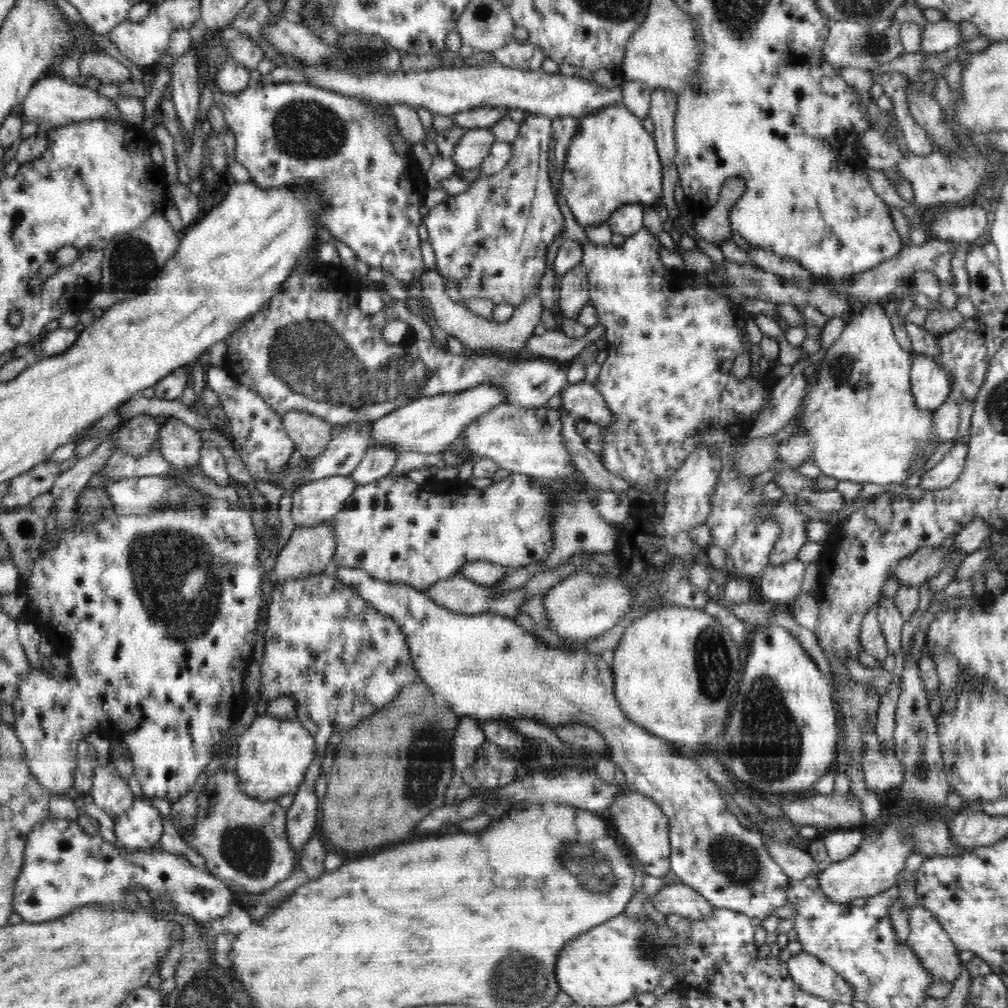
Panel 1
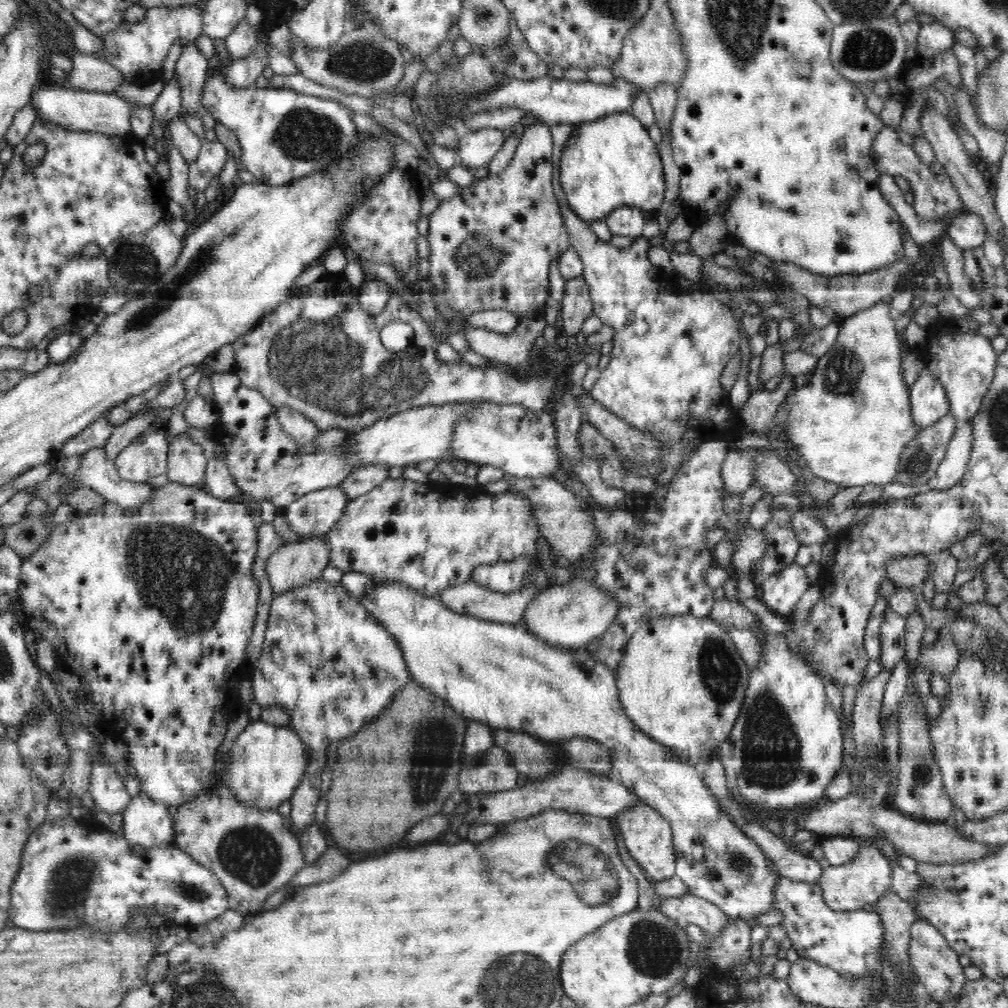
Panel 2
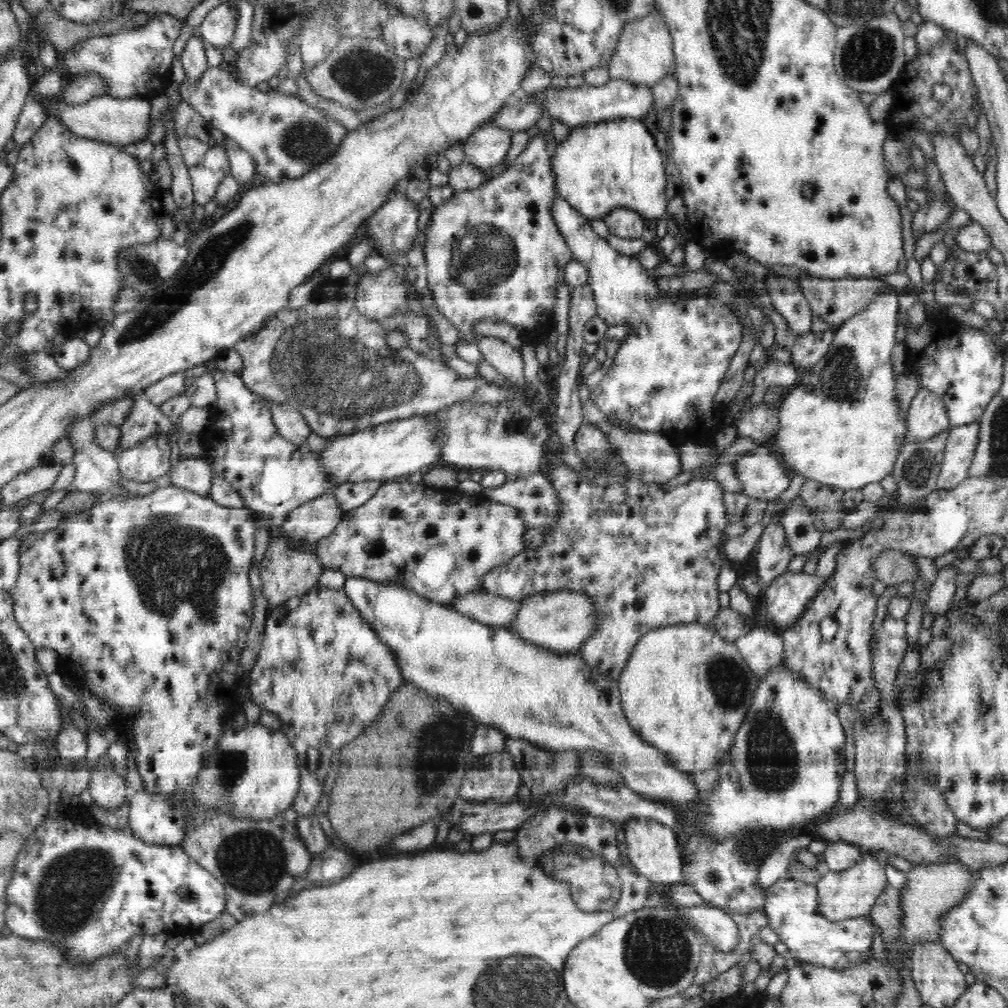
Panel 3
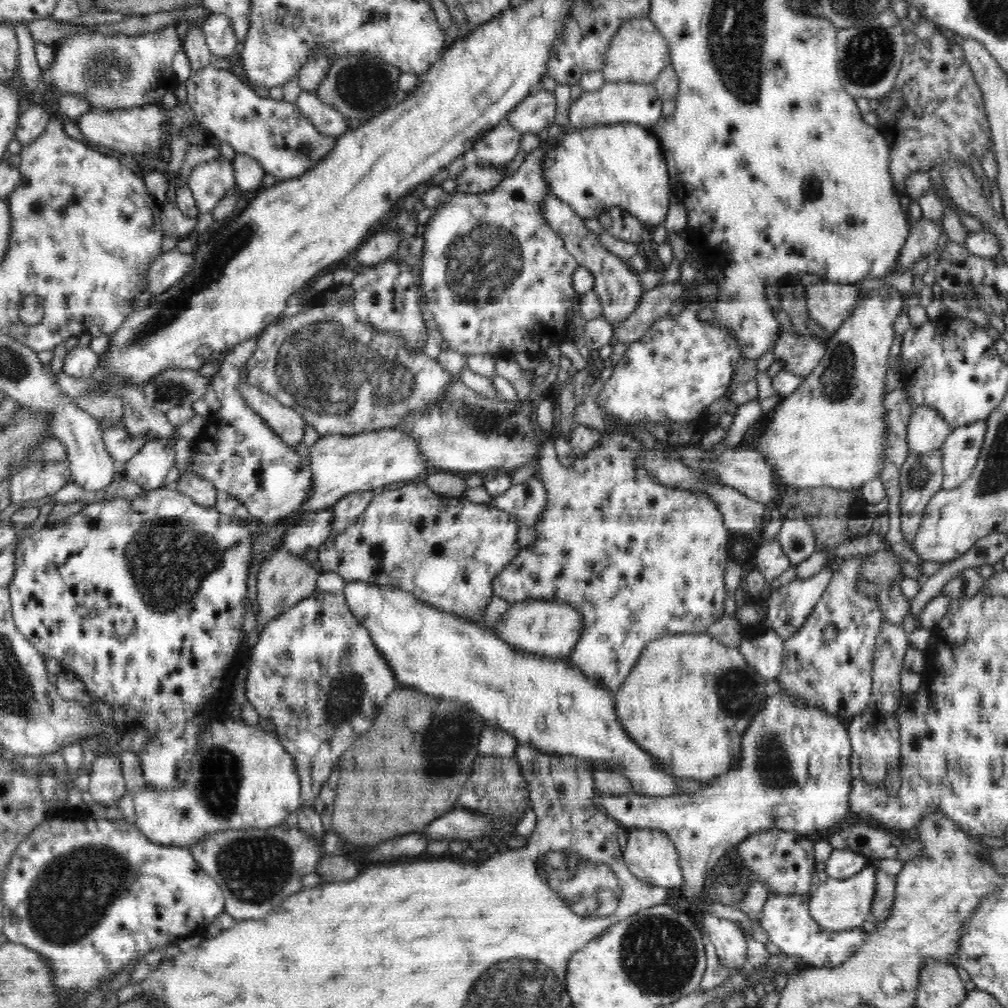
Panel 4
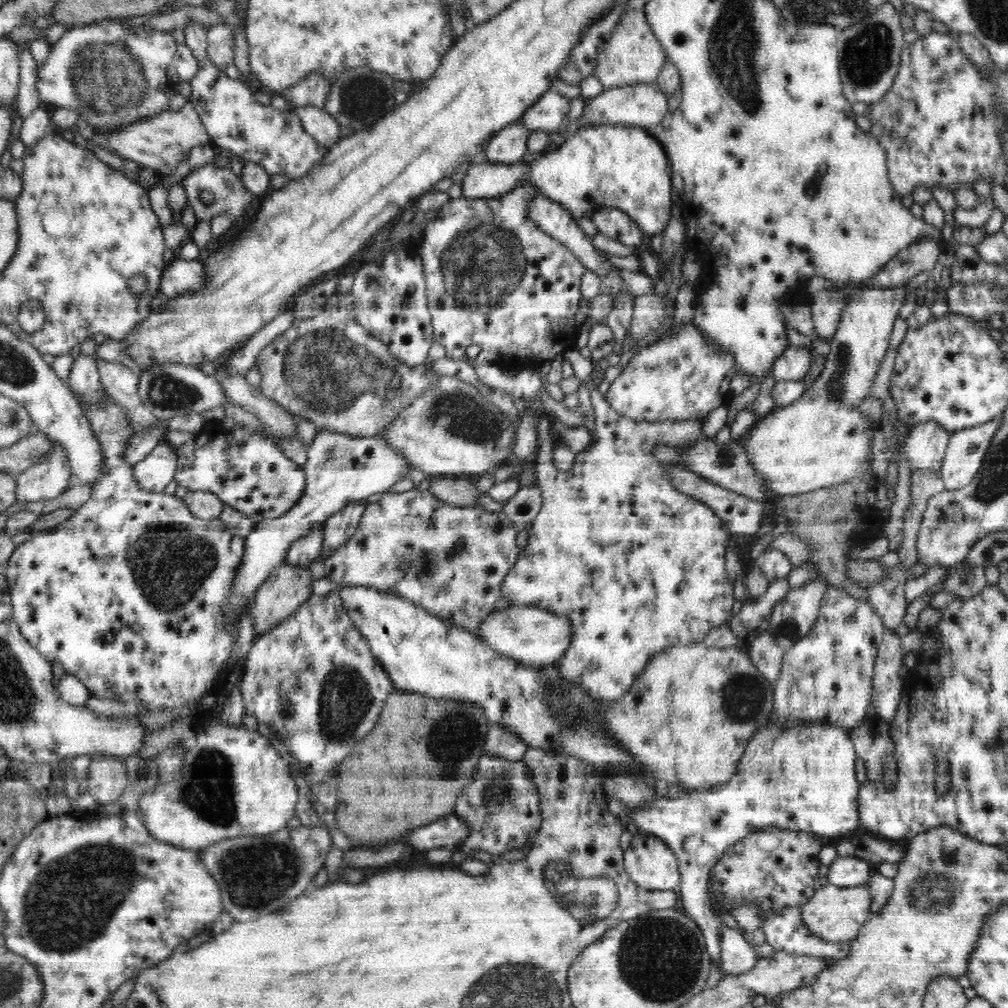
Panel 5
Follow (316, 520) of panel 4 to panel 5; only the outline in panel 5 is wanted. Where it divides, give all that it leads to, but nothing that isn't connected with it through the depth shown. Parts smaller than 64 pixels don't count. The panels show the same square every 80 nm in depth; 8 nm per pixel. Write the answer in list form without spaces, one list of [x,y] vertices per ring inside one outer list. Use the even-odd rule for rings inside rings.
[[[322,527],[311,530],[308,534],[298,537],[288,548],[284,562],[298,567],[308,568],[316,557],[322,555],[324,531]]]

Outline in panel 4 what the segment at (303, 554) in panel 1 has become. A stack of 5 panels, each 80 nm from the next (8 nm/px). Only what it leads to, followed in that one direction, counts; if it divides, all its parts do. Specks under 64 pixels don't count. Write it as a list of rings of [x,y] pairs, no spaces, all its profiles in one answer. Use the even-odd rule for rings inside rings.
[[[284,545],[274,549],[267,556],[267,560],[261,564],[257,574],[257,602],[259,604],[257,621],[259,626],[262,627],[275,619],[282,611],[287,611],[299,600],[312,596],[317,589],[316,584],[320,573],[321,571],[308,562],[307,558],[290,553]]]

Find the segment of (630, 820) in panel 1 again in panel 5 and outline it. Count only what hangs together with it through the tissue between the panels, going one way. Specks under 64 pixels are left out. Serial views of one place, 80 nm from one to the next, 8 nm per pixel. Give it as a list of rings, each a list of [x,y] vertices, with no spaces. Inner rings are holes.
[[[636,833],[623,854],[630,879],[648,892],[678,890],[681,884],[678,857],[656,835]]]

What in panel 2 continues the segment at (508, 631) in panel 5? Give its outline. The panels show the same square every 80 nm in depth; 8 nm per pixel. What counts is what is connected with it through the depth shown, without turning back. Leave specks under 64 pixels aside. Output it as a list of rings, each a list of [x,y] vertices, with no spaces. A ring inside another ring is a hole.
[[[572,579],[566,585],[544,588],[524,610],[521,623],[532,635],[562,650],[586,647],[608,630],[620,610],[618,601],[586,579]],[[525,626],[529,626],[529,629]]]

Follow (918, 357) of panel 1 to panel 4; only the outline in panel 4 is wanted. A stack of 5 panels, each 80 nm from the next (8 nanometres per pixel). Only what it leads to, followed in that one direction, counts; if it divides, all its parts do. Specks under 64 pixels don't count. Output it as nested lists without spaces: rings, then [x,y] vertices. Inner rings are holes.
[[[918,406],[907,426],[907,446],[921,456],[932,450],[942,450],[951,429],[934,408]]]

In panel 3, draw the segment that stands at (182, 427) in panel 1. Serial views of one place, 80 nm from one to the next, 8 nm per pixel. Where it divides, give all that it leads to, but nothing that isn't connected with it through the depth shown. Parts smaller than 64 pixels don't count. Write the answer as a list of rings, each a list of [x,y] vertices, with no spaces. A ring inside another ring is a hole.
[[[204,456],[184,458],[170,469],[171,484],[202,496],[210,495],[212,468]]]

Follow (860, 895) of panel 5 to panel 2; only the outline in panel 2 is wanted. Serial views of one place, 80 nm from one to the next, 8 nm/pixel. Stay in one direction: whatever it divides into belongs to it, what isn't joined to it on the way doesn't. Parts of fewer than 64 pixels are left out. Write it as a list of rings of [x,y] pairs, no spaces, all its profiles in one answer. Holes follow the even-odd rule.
[[[862,842],[858,856],[854,857],[854,860],[842,866],[826,868],[818,880],[825,904],[828,904],[832,911],[846,912],[857,911],[866,904],[874,906],[891,889],[892,882],[892,862],[873,842]]]

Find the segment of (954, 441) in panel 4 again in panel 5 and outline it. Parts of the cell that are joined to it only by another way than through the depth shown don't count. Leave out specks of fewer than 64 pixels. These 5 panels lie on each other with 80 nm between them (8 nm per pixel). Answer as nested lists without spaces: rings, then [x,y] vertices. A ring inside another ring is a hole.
[[[1000,418],[952,432],[941,464],[945,490],[958,490],[976,477],[999,429]]]

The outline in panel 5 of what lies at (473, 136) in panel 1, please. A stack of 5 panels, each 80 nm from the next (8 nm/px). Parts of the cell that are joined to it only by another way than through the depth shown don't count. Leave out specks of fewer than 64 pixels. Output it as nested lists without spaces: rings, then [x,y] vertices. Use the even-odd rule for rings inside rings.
[[[520,122],[509,124],[483,146],[487,162],[516,163],[526,154],[531,131]]]

